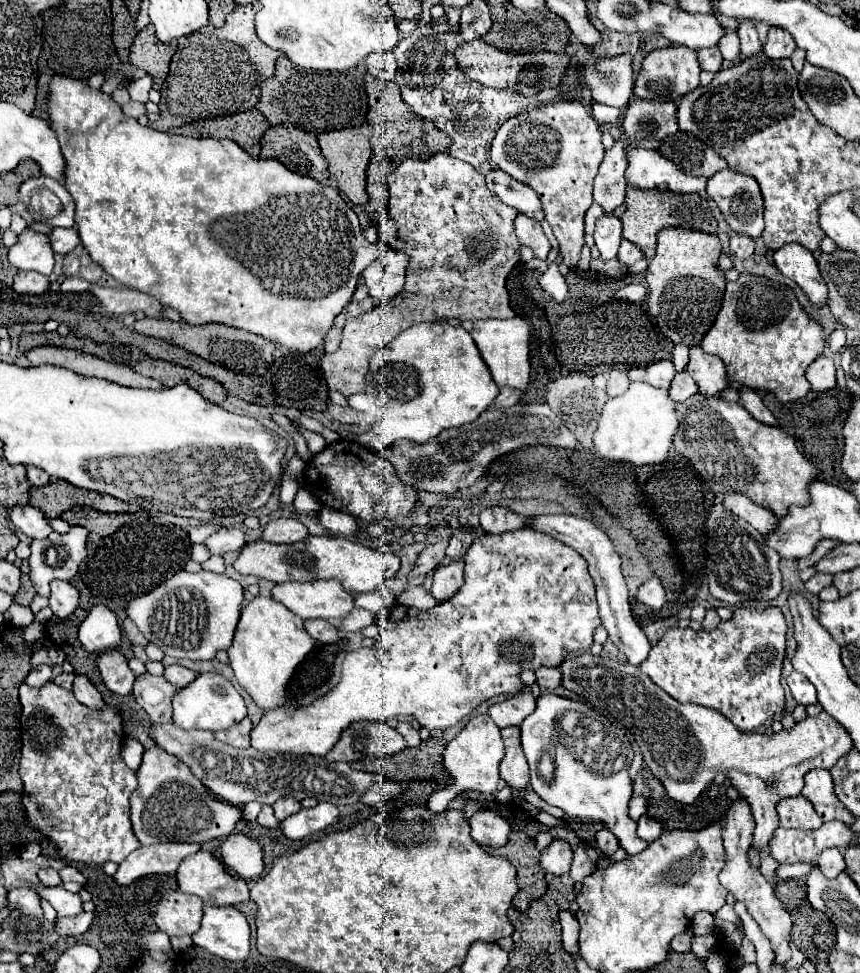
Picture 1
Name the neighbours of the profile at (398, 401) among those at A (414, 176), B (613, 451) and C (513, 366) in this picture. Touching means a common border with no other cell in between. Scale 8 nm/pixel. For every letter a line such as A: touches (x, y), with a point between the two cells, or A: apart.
A: touches (394, 338)
B: apart
C: touches (483, 360)

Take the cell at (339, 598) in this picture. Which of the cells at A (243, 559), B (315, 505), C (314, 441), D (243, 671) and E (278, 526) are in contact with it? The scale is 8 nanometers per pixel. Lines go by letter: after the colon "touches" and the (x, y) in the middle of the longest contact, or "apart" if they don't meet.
A: touches (316, 580)
B: apart
C: apart
D: touches (287, 607)
E: apart

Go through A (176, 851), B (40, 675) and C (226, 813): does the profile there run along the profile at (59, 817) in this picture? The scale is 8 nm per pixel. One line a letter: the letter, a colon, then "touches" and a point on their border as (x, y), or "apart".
A: touches (129, 854)
B: touches (36, 686)
C: touches (129, 809)

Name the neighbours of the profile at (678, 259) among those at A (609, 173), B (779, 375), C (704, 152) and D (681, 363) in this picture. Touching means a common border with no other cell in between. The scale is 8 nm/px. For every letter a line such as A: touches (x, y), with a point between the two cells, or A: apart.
A: apart
B: touches (717, 313)
C: apart
D: touches (683, 344)

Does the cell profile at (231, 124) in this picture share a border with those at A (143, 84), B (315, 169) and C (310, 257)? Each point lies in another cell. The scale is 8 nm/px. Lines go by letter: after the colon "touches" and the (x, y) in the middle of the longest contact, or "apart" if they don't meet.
A: apart
B: touches (261, 139)
C: touches (217, 137)

